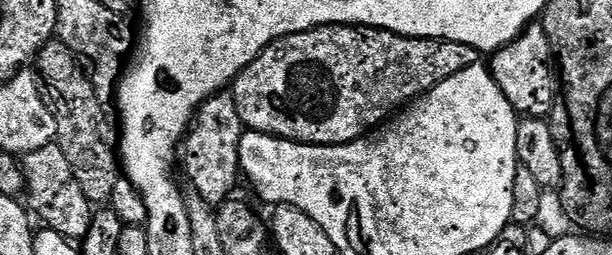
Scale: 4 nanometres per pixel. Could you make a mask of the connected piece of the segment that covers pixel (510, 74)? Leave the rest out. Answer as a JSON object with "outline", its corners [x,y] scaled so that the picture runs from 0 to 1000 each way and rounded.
{"outline":[[[871,86],[850,137],[840,145],[824,188],[802,224],[801,278],[814,353],[827,369],[827,400],[851,459],[895,463],[902,451],[902,408],[912,373],[905,325],[905,224],[902,184],[892,149],[887,90]]]}

